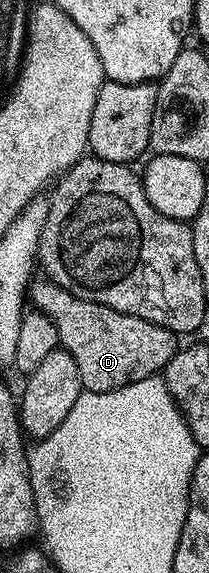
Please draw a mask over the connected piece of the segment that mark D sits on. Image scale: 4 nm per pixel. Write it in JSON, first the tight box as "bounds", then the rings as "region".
{"bounds":[27,279,178,391],"region":[[[39,279],[27,292],[28,302],[55,325],[58,344],[71,353],[71,357],[75,357],[75,365],[79,365],[84,390],[113,391],[128,383],[143,381],[148,375],[164,372],[171,357],[178,351],[178,336],[166,327],[134,315],[124,315],[102,303],[77,299],[52,279]]]}

